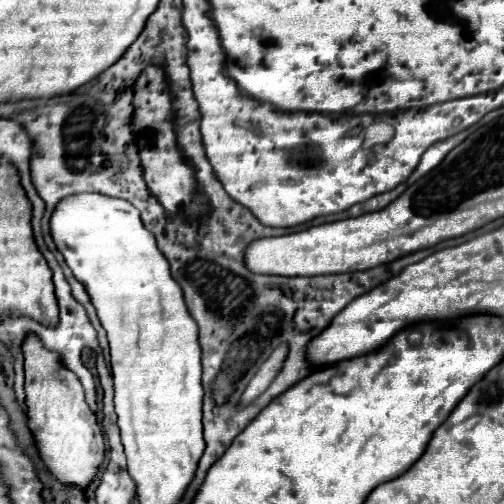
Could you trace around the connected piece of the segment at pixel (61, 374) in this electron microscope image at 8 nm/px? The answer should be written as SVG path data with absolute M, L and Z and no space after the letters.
M36 336L24 340L22 352L26 372L26 416L38 454L52 478L62 482L62 486L86 488L104 462L104 438L94 412L84 402L84 390L76 376L60 364L58 354L46 350Z

